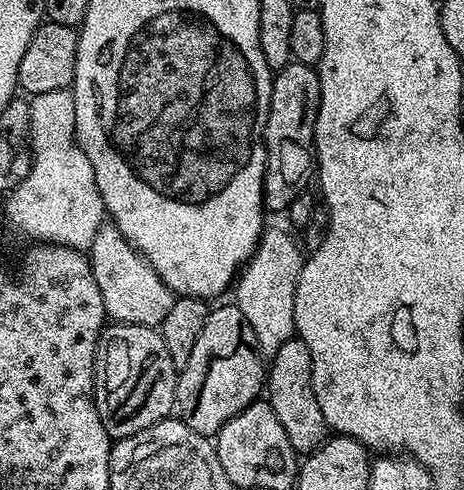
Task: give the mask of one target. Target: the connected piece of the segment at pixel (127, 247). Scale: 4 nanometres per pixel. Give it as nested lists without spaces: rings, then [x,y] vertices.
[[[115,225],[98,229],[90,248],[90,262],[94,281],[98,281],[98,293],[102,293],[104,313],[109,320],[159,328],[166,313],[170,313],[174,292],[161,281],[148,260]]]

